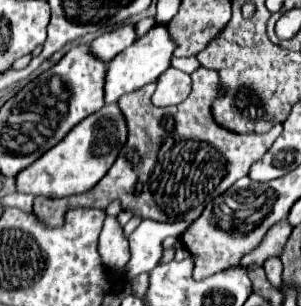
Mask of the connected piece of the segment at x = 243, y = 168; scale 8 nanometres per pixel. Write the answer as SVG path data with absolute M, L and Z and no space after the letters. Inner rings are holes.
M200 66L192 72L192 92L176 106L156 108L151 102L157 81L136 92L124 94L118 106L128 124L128 140L122 146L112 170L86 194L74 198L42 198L34 200L36 218L50 226L64 224L64 212L72 208L108 208L110 202L120 200L122 210L132 212L142 220L156 222L192 222L202 214L208 202L228 190L238 178L246 176L250 166L260 160L266 150L282 134L282 124L266 134L236 134L214 122L212 102L220 98L220 78L216 70ZM158 154L158 178L156 178Z

